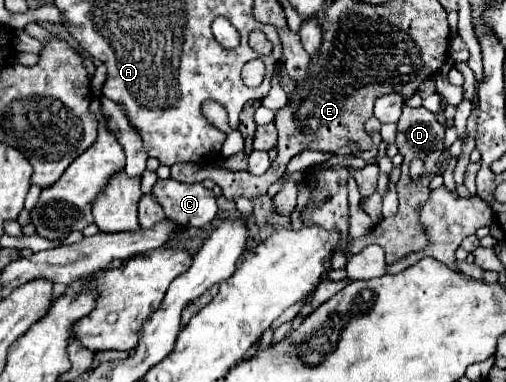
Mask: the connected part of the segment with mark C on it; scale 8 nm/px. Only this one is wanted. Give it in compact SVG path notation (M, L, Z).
M167 178L157 180L151 194L163 206L165 216L183 228L203 227L218 211L213 191L203 188L203 184L181 184Z

